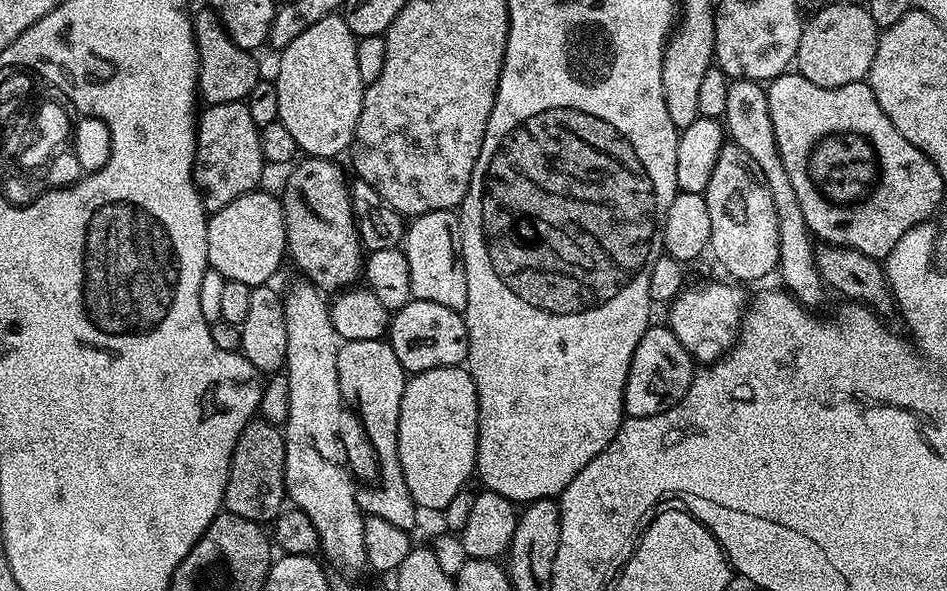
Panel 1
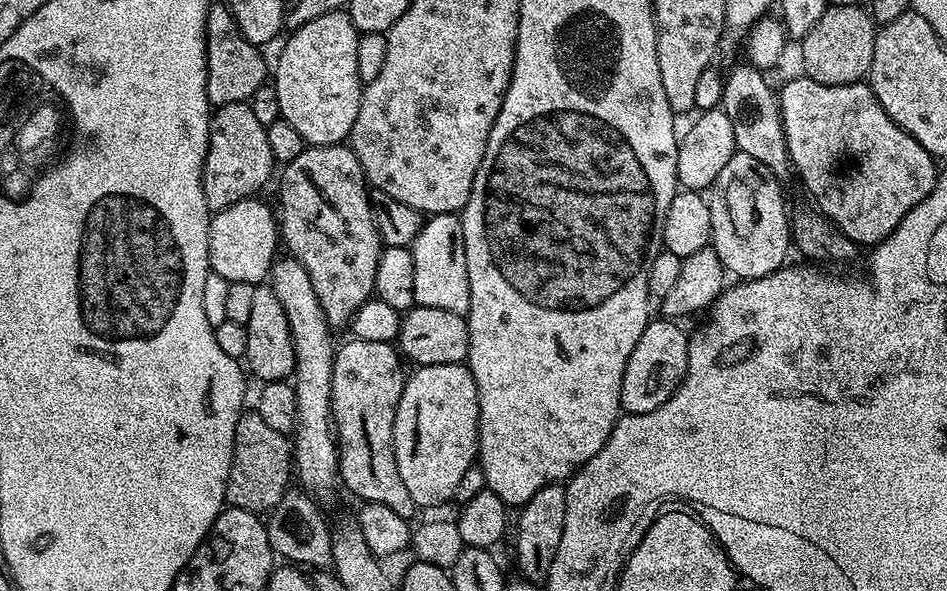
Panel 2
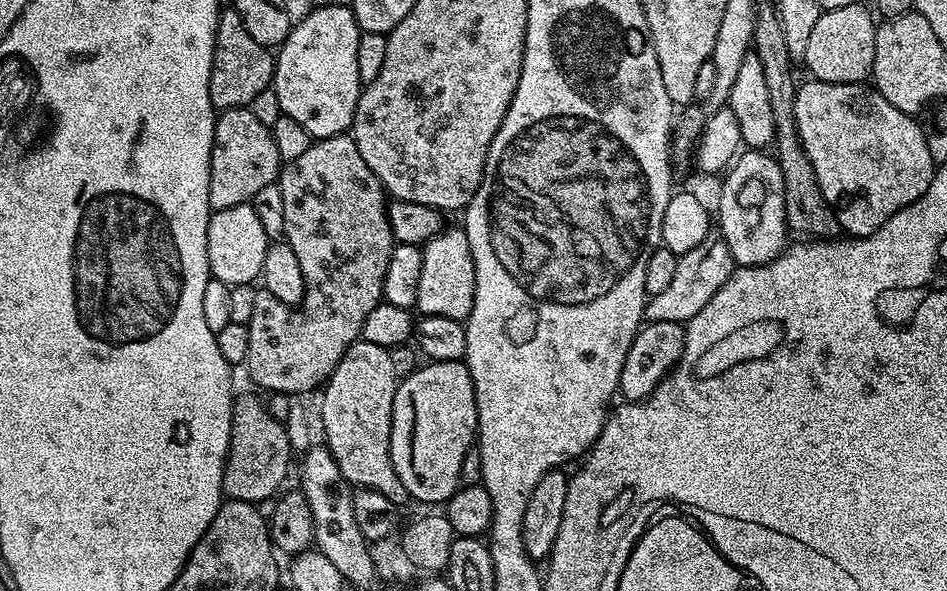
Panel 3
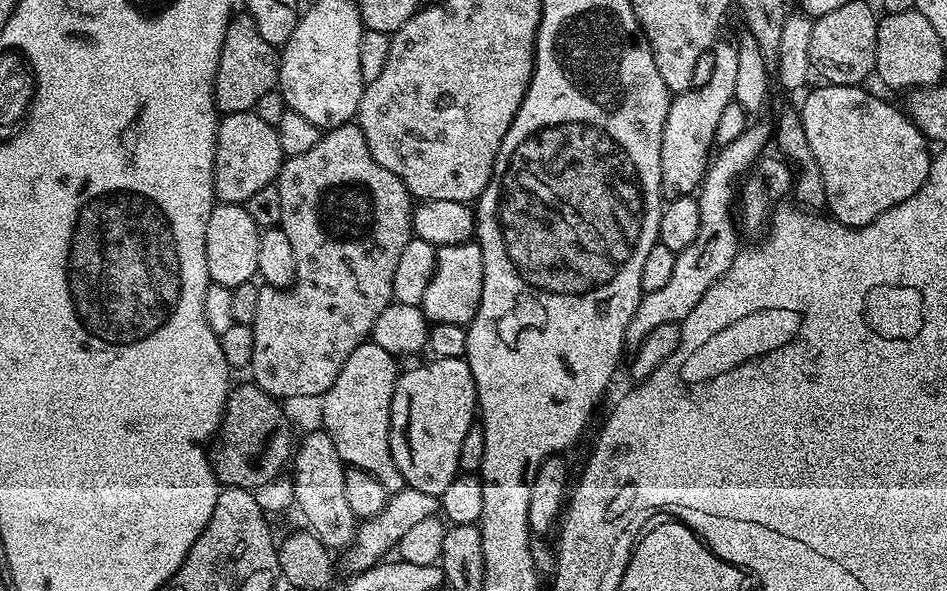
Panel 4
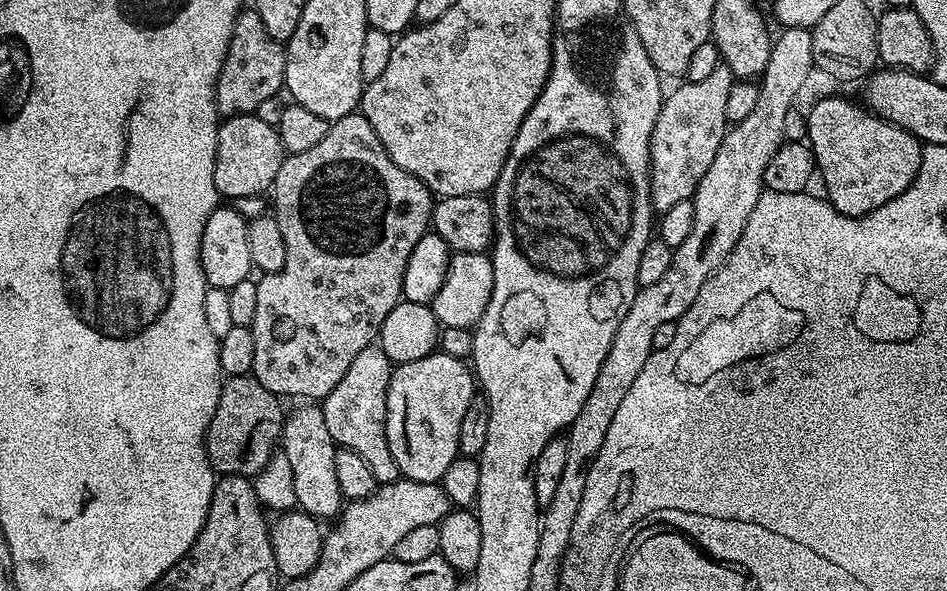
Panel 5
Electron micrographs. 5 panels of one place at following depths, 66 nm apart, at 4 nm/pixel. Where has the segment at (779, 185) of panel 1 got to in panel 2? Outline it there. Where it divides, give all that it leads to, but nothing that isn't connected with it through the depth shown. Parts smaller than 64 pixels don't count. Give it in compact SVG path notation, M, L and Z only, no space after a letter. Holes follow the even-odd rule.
M741 62L732 73L729 71L724 78L722 109L734 126L737 149L750 154L750 158L758 158L758 162L762 162L762 166L766 166L766 170L770 170L776 180L787 182L788 179L793 179L794 169L788 156L780 102L774 88L772 92L764 76L767 75L761 69L754 68L747 62Z

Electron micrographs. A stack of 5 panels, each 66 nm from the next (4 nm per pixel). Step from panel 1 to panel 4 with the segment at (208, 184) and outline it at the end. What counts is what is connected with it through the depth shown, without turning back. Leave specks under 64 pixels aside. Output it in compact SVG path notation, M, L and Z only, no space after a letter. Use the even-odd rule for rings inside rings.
M255 110L227 113L216 126L214 190L217 201L247 205L263 188L271 189L275 185L285 159L276 125L262 122Z

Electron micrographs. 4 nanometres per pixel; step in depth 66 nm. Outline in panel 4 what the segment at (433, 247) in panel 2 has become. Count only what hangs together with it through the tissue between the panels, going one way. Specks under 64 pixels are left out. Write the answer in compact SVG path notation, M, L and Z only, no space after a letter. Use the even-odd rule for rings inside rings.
M441 244L436 250L436 265L420 308L432 324L450 322L469 325L476 316L482 298L482 250L479 244Z

